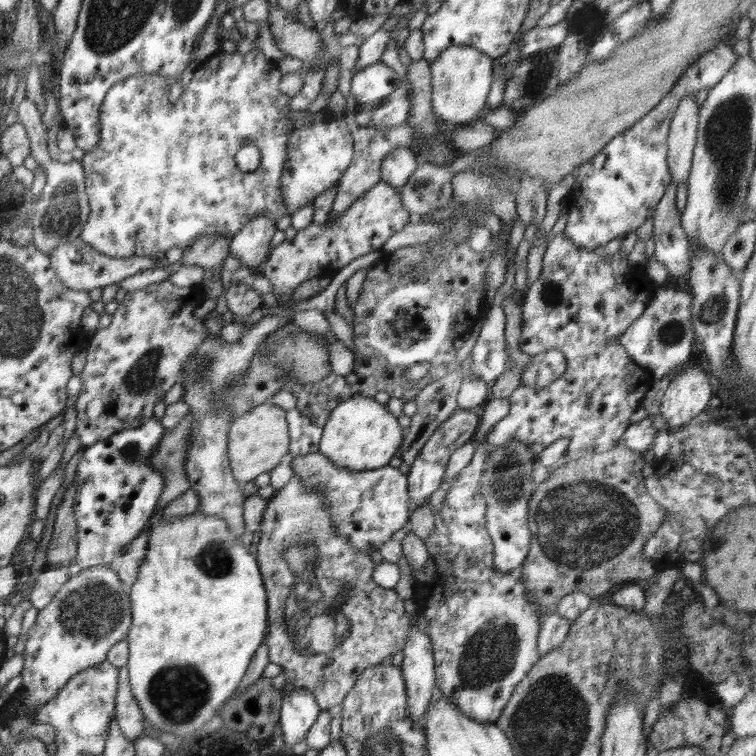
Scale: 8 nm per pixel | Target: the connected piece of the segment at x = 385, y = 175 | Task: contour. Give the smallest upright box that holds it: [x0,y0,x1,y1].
[381,147,418,189]

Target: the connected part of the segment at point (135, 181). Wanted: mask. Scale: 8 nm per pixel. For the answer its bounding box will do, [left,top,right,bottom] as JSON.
[79,47,296,259]

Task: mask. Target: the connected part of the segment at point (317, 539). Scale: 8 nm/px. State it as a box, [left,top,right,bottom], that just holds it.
[256,472,412,711]

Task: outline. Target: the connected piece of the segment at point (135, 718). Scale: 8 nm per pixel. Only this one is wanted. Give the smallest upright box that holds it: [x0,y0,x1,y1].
[115,665,144,742]

